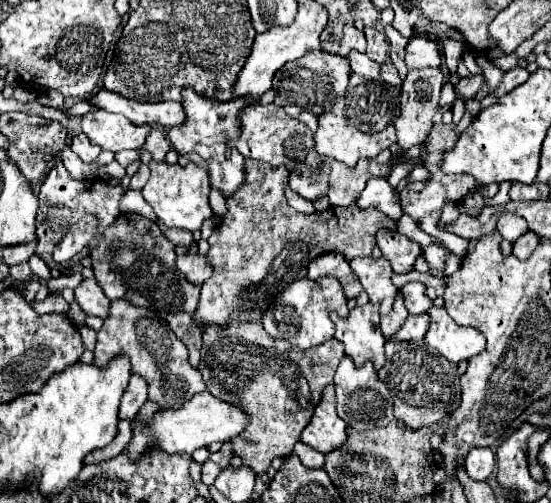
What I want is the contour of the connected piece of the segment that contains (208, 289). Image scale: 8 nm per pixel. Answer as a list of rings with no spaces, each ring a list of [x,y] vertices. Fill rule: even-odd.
[[[245,160],[247,182],[227,198],[227,214],[215,226],[209,238],[207,262],[213,268],[211,278],[201,286],[199,306],[193,320],[205,328],[209,324],[225,326],[229,322],[261,322],[265,308],[289,284],[305,278],[307,264],[331,250],[343,252],[351,262],[357,256],[371,256],[375,234],[389,224],[375,208],[361,210],[357,204],[347,208],[331,206],[323,212],[299,214],[285,200],[289,170],[269,166],[257,160]]]

